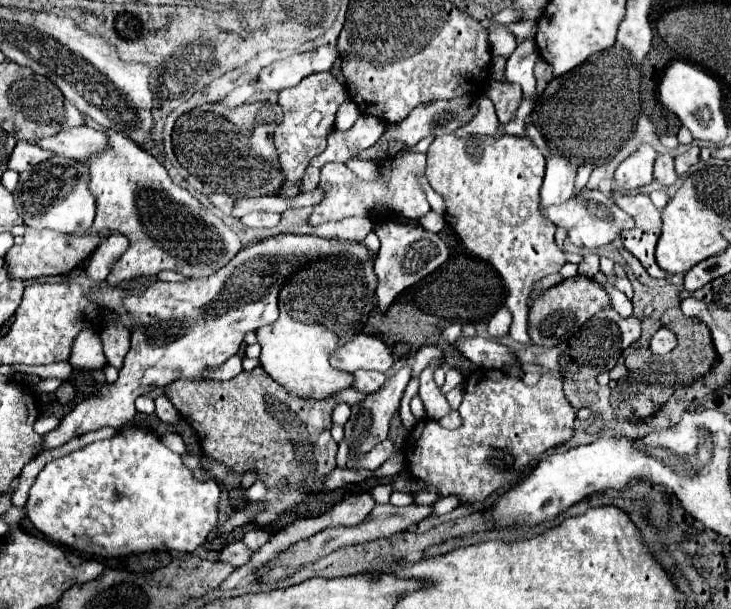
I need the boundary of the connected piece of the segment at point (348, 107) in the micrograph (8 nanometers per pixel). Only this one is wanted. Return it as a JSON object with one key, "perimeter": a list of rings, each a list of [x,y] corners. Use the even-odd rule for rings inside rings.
{"perimeter":[[[346,100],[336,114],[336,130],[350,130],[358,120],[358,116],[360,116],[358,106],[352,100]]]}

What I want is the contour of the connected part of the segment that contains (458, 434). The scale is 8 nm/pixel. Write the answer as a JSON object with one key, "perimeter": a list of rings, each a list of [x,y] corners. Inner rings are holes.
{"perimeter":[[[500,370],[474,372],[466,380],[464,400],[458,412],[462,416],[462,426],[458,430],[446,430],[435,420],[418,420],[406,442],[406,458],[410,460],[412,476],[428,482],[428,486],[438,486],[442,496],[456,494],[462,502],[484,502],[492,492],[508,490],[518,484],[544,452],[572,438],[576,420],[562,390],[562,378],[550,372],[542,374],[534,386],[526,386],[520,378],[506,376]]]}

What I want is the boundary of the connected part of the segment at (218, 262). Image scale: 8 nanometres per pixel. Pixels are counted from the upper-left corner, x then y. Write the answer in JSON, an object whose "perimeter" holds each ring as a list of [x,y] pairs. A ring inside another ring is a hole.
{"perimeter":[[[108,130],[108,136],[110,148],[84,164],[90,168],[90,190],[98,202],[92,232],[118,232],[130,242],[107,276],[110,285],[140,276],[157,276],[162,270],[204,278],[224,268],[236,252],[242,250],[238,236],[188,190],[176,186],[154,156],[144,152],[132,140],[126,140],[120,132]],[[162,228],[166,228],[166,236],[162,236]]]}

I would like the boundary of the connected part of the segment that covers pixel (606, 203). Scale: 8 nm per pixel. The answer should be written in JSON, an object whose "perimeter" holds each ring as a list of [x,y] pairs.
{"perimeter":[[[582,190],[582,196],[576,198],[572,196],[568,202],[560,204],[560,206],[550,206],[550,208],[540,208],[542,214],[552,220],[556,226],[562,226],[568,230],[570,242],[578,248],[586,248],[586,250],[596,250],[602,248],[606,244],[612,244],[622,230],[626,228],[634,228],[634,220],[632,216],[628,216],[624,210],[620,210],[612,198],[604,196],[600,190]]]}

